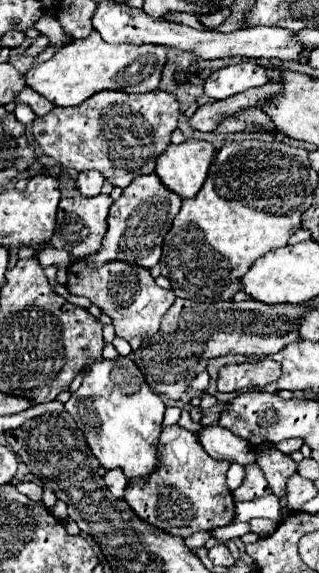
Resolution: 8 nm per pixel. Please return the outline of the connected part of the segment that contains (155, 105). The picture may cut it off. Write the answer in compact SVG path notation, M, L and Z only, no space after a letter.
M101 91L85 99L81 107L53 107L47 115L35 117L31 133L39 149L59 165L77 171L95 169L111 185L123 189L137 175L155 171L155 159L171 143L179 115L179 99L167 91L135 95L125 91Z

